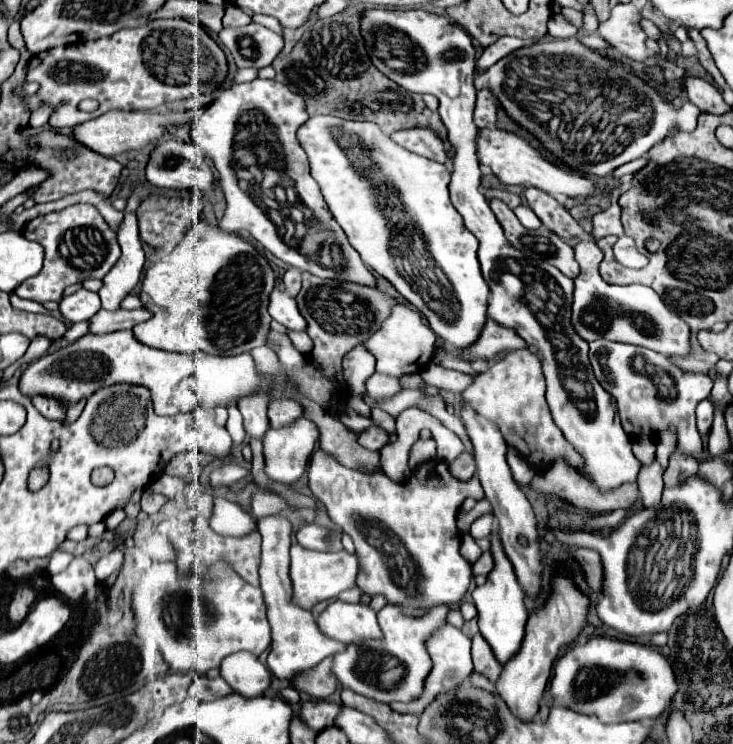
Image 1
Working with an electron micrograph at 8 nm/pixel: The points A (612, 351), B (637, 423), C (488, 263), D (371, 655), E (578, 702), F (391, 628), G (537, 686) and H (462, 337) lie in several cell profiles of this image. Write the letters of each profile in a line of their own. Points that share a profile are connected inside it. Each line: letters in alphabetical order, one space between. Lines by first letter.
A B
C
D F
E
G
H

